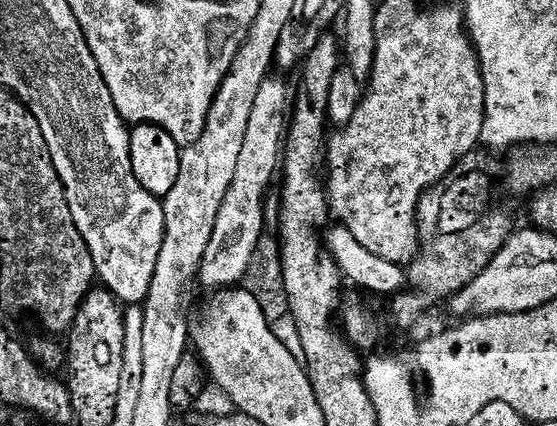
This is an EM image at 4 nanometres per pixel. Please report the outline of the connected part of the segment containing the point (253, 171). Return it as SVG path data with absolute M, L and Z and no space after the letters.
M266 77L263 81L259 93L255 93L255 105L251 105L251 121L247 121L247 137L243 137L243 150L239 153L239 161L235 161L235 175L231 177L231 187L223 197L223 205L219 205L219 217L215 217L215 230L211 233L211 242L207 244L207 253L203 253L203 261L199 272L199 283L205 287L217 287L216 289L233 289L244 280L249 264L251 264L252 254L255 253L256 245L259 244L259 237L267 231L265 225L265 189L273 179L273 174L278 174L279 164L283 159L283 140L287 134L287 112L291 107L291 91L285 88L285 83L281 79Z

